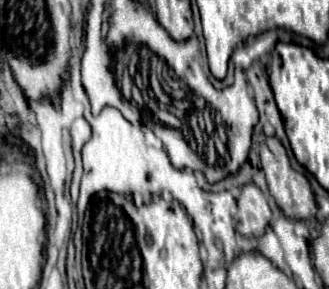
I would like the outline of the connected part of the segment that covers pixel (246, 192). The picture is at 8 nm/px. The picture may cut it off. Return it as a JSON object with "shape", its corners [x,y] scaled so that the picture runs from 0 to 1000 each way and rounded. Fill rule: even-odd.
{"shape":[[[778,633],[736,640],[736,661],[723,675],[723,723],[711,744],[723,799],[736,813],[790,820],[802,806],[802,785],[821,772],[821,751],[827,730],[790,647]]]}

